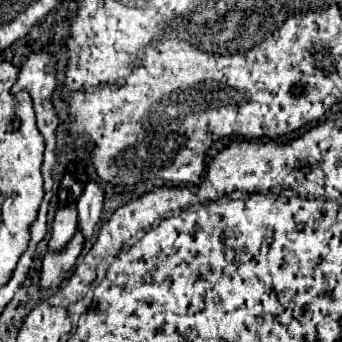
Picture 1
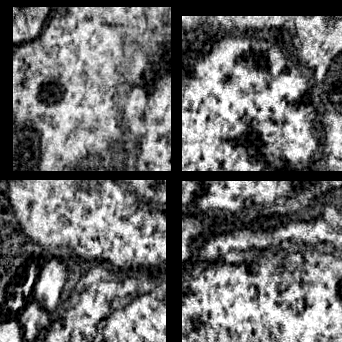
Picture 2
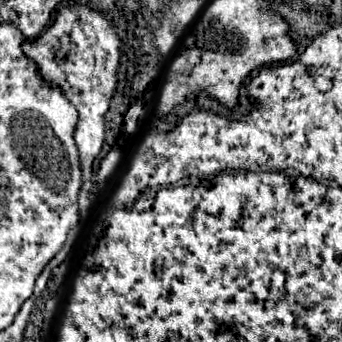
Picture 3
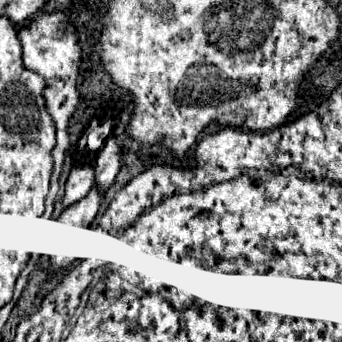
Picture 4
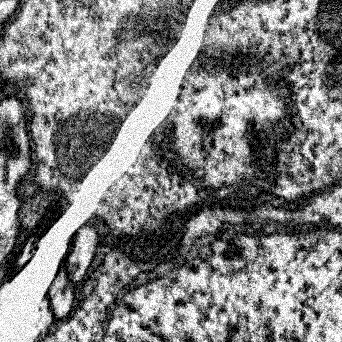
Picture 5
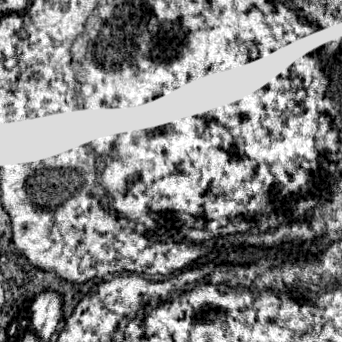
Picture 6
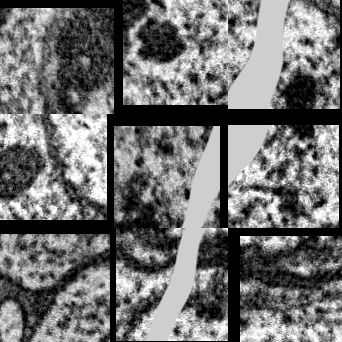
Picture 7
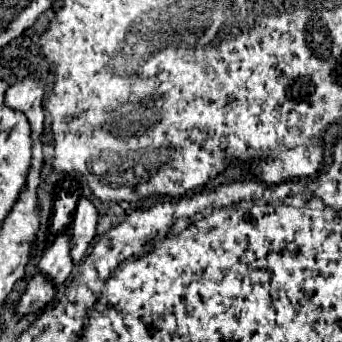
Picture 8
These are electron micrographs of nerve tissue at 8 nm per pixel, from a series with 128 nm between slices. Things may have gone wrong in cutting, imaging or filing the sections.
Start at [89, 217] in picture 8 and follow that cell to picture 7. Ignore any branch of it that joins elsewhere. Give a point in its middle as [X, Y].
[10, 319]

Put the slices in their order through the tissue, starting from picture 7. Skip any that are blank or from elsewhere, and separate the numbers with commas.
7, 6, 2, 5, 8, 1, 4, 3

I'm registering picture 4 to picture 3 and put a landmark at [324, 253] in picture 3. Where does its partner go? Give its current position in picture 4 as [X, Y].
[336, 244]

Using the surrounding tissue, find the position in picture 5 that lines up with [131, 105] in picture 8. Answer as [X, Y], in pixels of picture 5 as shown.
[121, 99]

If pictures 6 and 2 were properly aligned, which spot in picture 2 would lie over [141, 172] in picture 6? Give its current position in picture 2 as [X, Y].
[150, 164]

